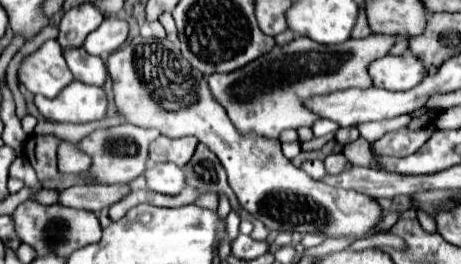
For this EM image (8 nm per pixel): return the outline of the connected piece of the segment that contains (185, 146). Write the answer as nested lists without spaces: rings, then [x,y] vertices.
[[[159,136],[157,140],[151,142],[149,158],[153,162],[173,162],[179,168],[183,168],[191,160],[195,146],[197,146],[195,138],[175,138],[173,140],[173,138]]]

